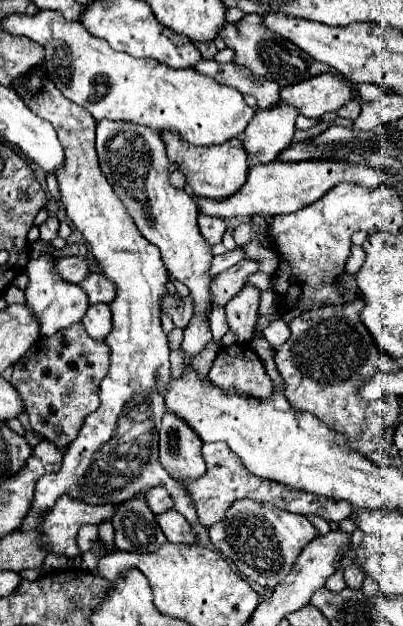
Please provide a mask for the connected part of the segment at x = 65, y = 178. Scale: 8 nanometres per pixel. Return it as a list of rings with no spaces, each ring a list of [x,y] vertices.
[[[48,78],[38,96],[26,94],[22,86],[18,86],[18,94],[34,114],[48,120],[58,132],[66,156],[64,172],[60,172],[58,178],[62,204],[68,218],[86,238],[100,274],[116,286],[116,298],[110,304],[112,332],[106,338],[110,346],[110,366],[100,382],[100,408],[84,418],[76,440],[64,450],[62,468],[38,480],[32,510],[24,518],[22,530],[38,528],[40,516],[52,508],[62,494],[86,500],[88,504],[120,504],[152,486],[164,486],[176,510],[194,526],[198,522],[196,506],[184,484],[168,476],[156,456],[156,432],[164,416],[164,402],[156,392],[154,378],[156,374],[160,374],[162,382],[170,378],[170,346],[160,324],[160,296],[166,290],[168,274],[160,252],[138,232],[124,204],[100,172],[94,150],[96,122],[92,116],[64,98]]]

